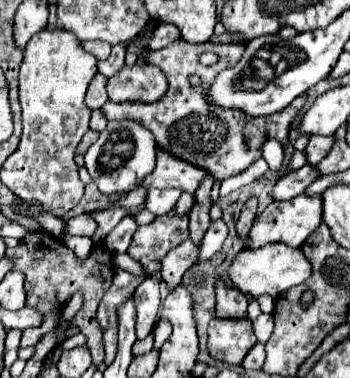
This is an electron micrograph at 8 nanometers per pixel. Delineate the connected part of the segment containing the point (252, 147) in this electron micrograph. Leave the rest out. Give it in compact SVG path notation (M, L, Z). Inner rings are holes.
M177 39L173 41L169 47L159 49L159 51L149 51L147 61L151 65L157 65L169 81L169 91L165 93L163 99L159 99L157 103L115 103L115 101L107 101L101 109L107 115L107 119L129 119L129 121L137 121L139 125L147 127L153 135L155 135L155 143L159 149L175 155L177 159L183 159L195 167L201 167L205 171L209 171L217 181L223 181L227 177L233 177L237 173L241 173L243 169L249 167L249 163L253 163L257 157L261 157L263 151L263 143L269 139L279 141L283 147L289 143L289 131L291 131L291 123L293 119L299 115L303 103L307 101L307 95L299 95L289 107L285 107L279 113L267 115L267 117L251 117L245 111L237 111L237 109L225 109L225 107L217 107L211 105L205 95L209 91L209 87L213 85L215 77L223 71L233 67L241 55L245 53L245 45L211 45L211 43L189 43L185 39ZM205 51L213 51L221 57L219 63L205 67L199 63L199 55ZM197 73L201 77L201 87L193 89L189 85L189 75Z

